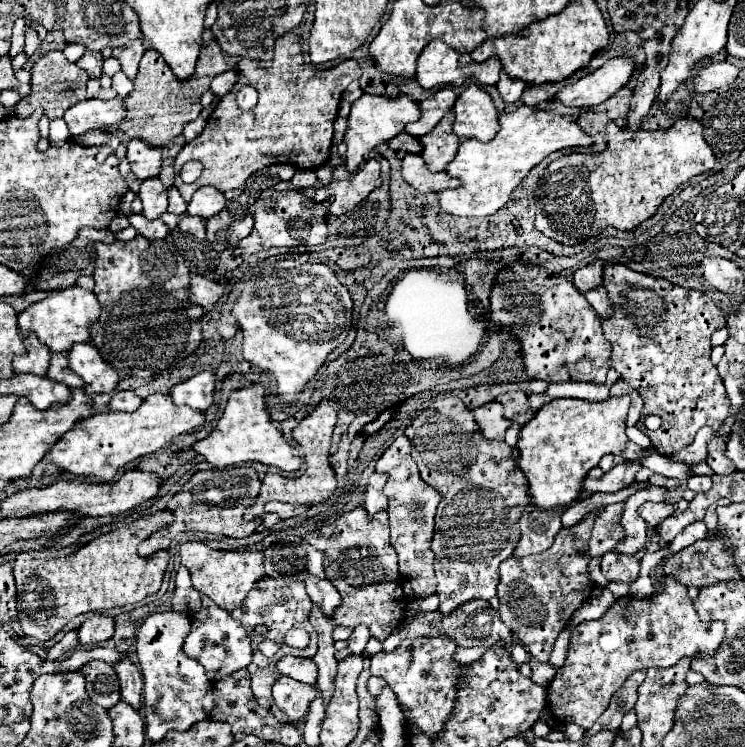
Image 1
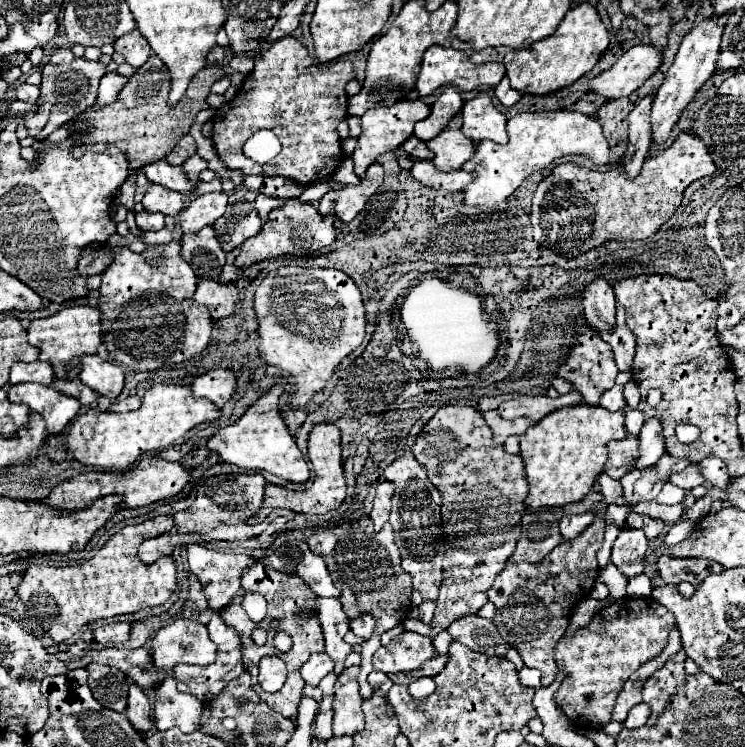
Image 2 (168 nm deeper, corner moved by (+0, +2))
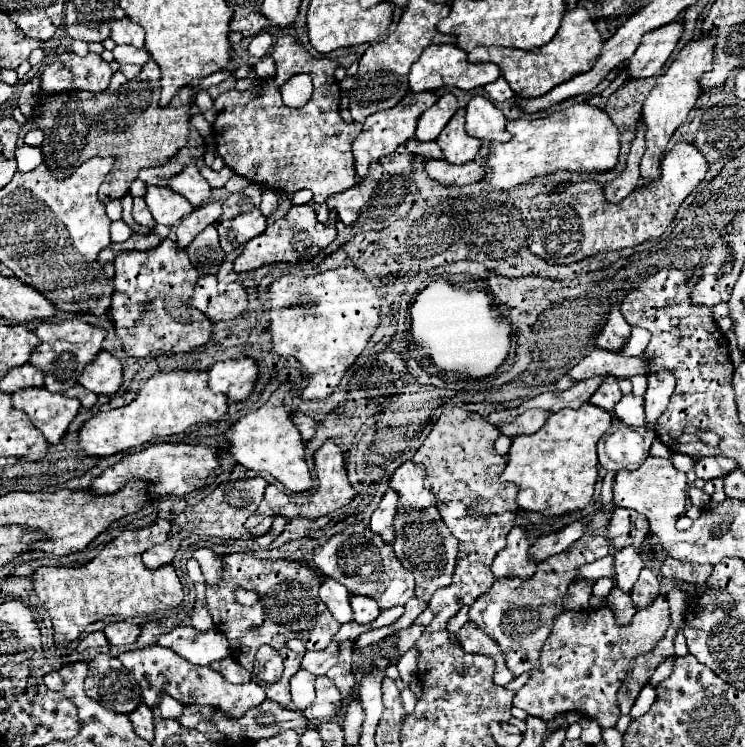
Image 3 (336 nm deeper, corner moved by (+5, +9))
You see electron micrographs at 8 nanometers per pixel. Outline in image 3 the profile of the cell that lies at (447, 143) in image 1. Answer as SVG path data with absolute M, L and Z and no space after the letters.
M458 110L436 140L436 144L444 152L444 160L448 160L450 164L472 162L482 148L482 142L478 138L472 138L466 134L464 116L466 116L466 110Z

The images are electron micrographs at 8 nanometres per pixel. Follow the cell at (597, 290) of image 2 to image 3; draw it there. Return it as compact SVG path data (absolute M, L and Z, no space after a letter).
M612 306L608 322L596 338L596 346L608 352L620 352L628 338L630 338L630 324L624 320L618 306Z

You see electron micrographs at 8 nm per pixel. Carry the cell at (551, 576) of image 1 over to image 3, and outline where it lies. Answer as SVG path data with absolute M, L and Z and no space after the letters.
M584 532L572 548L550 556L548 560L538 564L536 574L530 580L520 578L504 578L494 582L494 586L482 594L468 612L468 620L474 622L482 632L490 634L494 642L500 646L508 670L518 678L520 674L536 668L540 662L540 650L552 630L552 622L562 614L562 596L566 594L568 584L576 578L576 570L582 564L600 560L610 554L610 544L600 534Z

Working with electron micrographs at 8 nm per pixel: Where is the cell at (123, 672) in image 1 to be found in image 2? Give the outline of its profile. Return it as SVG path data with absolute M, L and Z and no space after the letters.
M129 683L125 715L137 731L149 731L153 727L153 713L151 713L149 699L147 699L145 691L141 691L139 685L135 685L135 683Z

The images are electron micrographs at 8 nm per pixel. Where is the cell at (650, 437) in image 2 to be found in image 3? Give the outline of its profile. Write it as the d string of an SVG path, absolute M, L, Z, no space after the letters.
M668 370L648 374L648 390L644 394L646 422L656 422L664 414L672 392L674 392L674 374L670 374Z

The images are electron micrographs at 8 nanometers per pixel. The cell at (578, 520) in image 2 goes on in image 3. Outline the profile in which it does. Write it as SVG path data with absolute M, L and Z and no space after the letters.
M576 520L576 522L572 522L570 526L566 526L564 530L556 532L556 534L538 538L538 542L530 546L530 560L542 562L542 560L550 558L552 554L562 552L562 550L566 550L572 542L576 542L582 534L584 534L584 524L582 524L580 520Z

